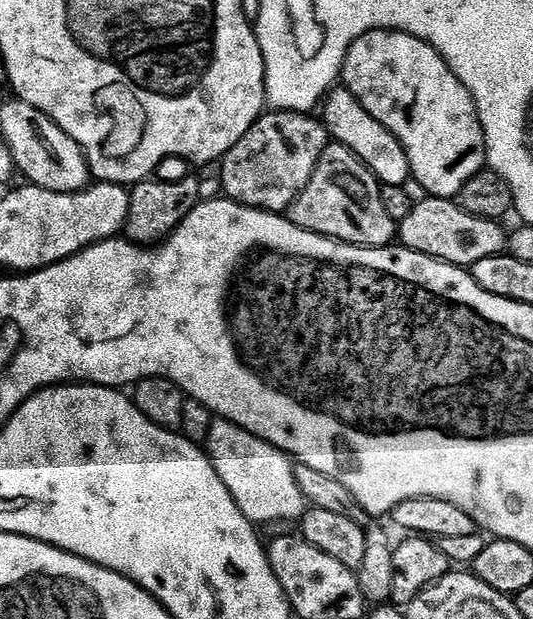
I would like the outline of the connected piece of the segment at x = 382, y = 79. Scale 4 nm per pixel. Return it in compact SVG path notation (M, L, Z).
M376 29L367 35L363 35L359 39L355 39L355 43L347 51L345 56L345 67L343 70L343 85L351 91L351 95L355 95L357 102L365 108L365 110L373 116L383 127L387 127L387 131L391 131L391 135L397 137L397 142L405 148L405 154L409 160L409 171L412 180L418 181L425 193L430 197L439 198L456 198L460 194L461 189L472 177L477 173L482 172L487 165L487 154L485 152L485 132L481 126L481 120L477 114L477 104L473 102L473 97L469 94L467 87L460 82L452 70L449 69L449 64L446 63L444 57L429 46L428 40L420 41L406 33L394 33L392 29Z

